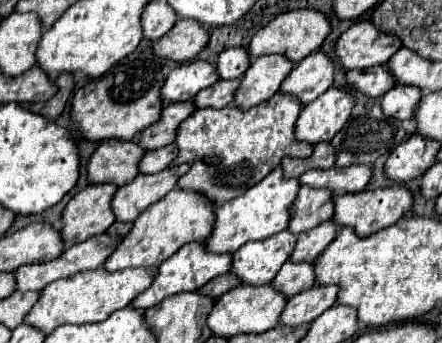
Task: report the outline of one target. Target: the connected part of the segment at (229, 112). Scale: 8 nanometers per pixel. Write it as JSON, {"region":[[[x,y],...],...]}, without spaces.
{"region":[[[274,94],[270,100],[250,108],[248,112],[234,108],[234,104],[220,110],[196,110],[176,130],[174,146],[178,148],[178,156],[172,160],[170,166],[190,162],[190,170],[178,180],[178,188],[198,192],[204,198],[208,198],[212,204],[224,204],[226,200],[232,200],[234,196],[242,196],[242,192],[246,192],[248,188],[258,184],[268,172],[272,172],[274,168],[272,160],[280,164],[284,156],[298,156],[298,158],[308,156],[304,154],[304,150],[310,146],[298,144],[294,140],[294,124],[296,124],[298,114],[300,114],[298,100],[286,94]]]}

